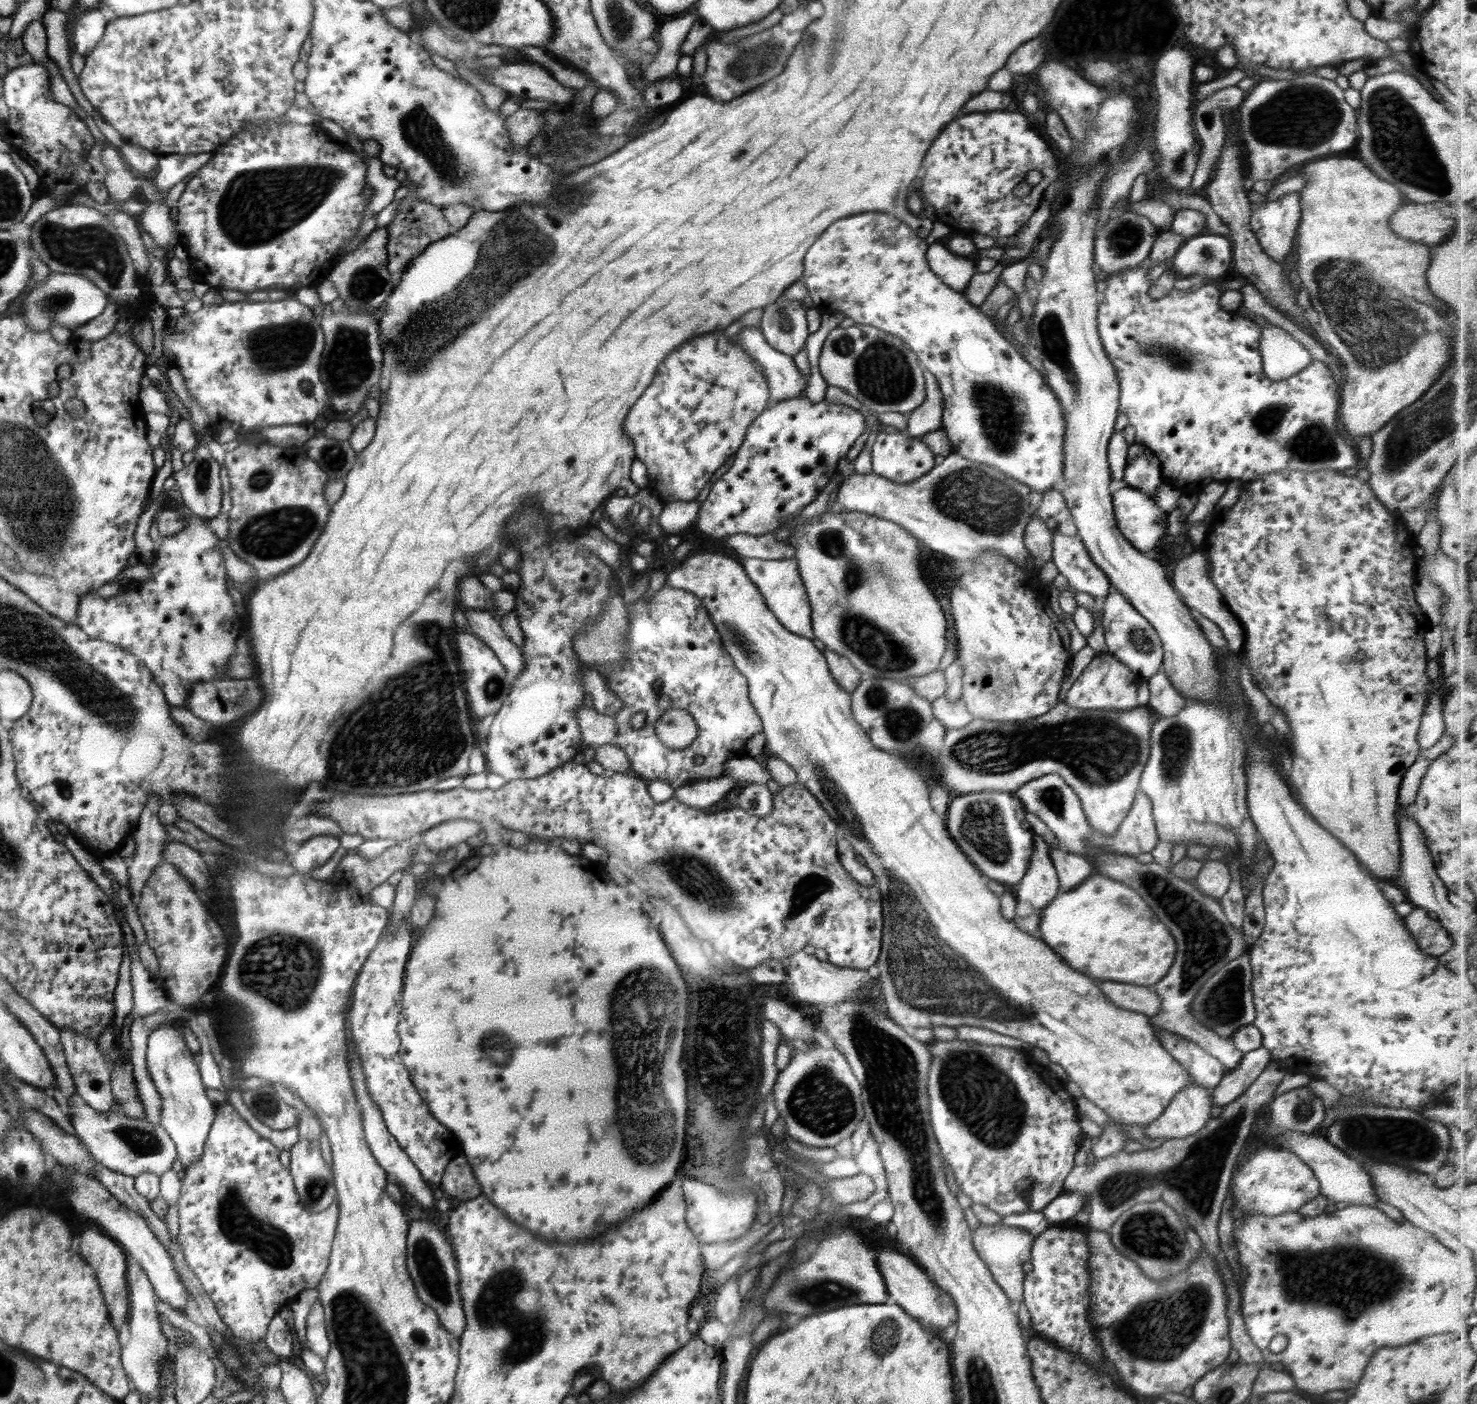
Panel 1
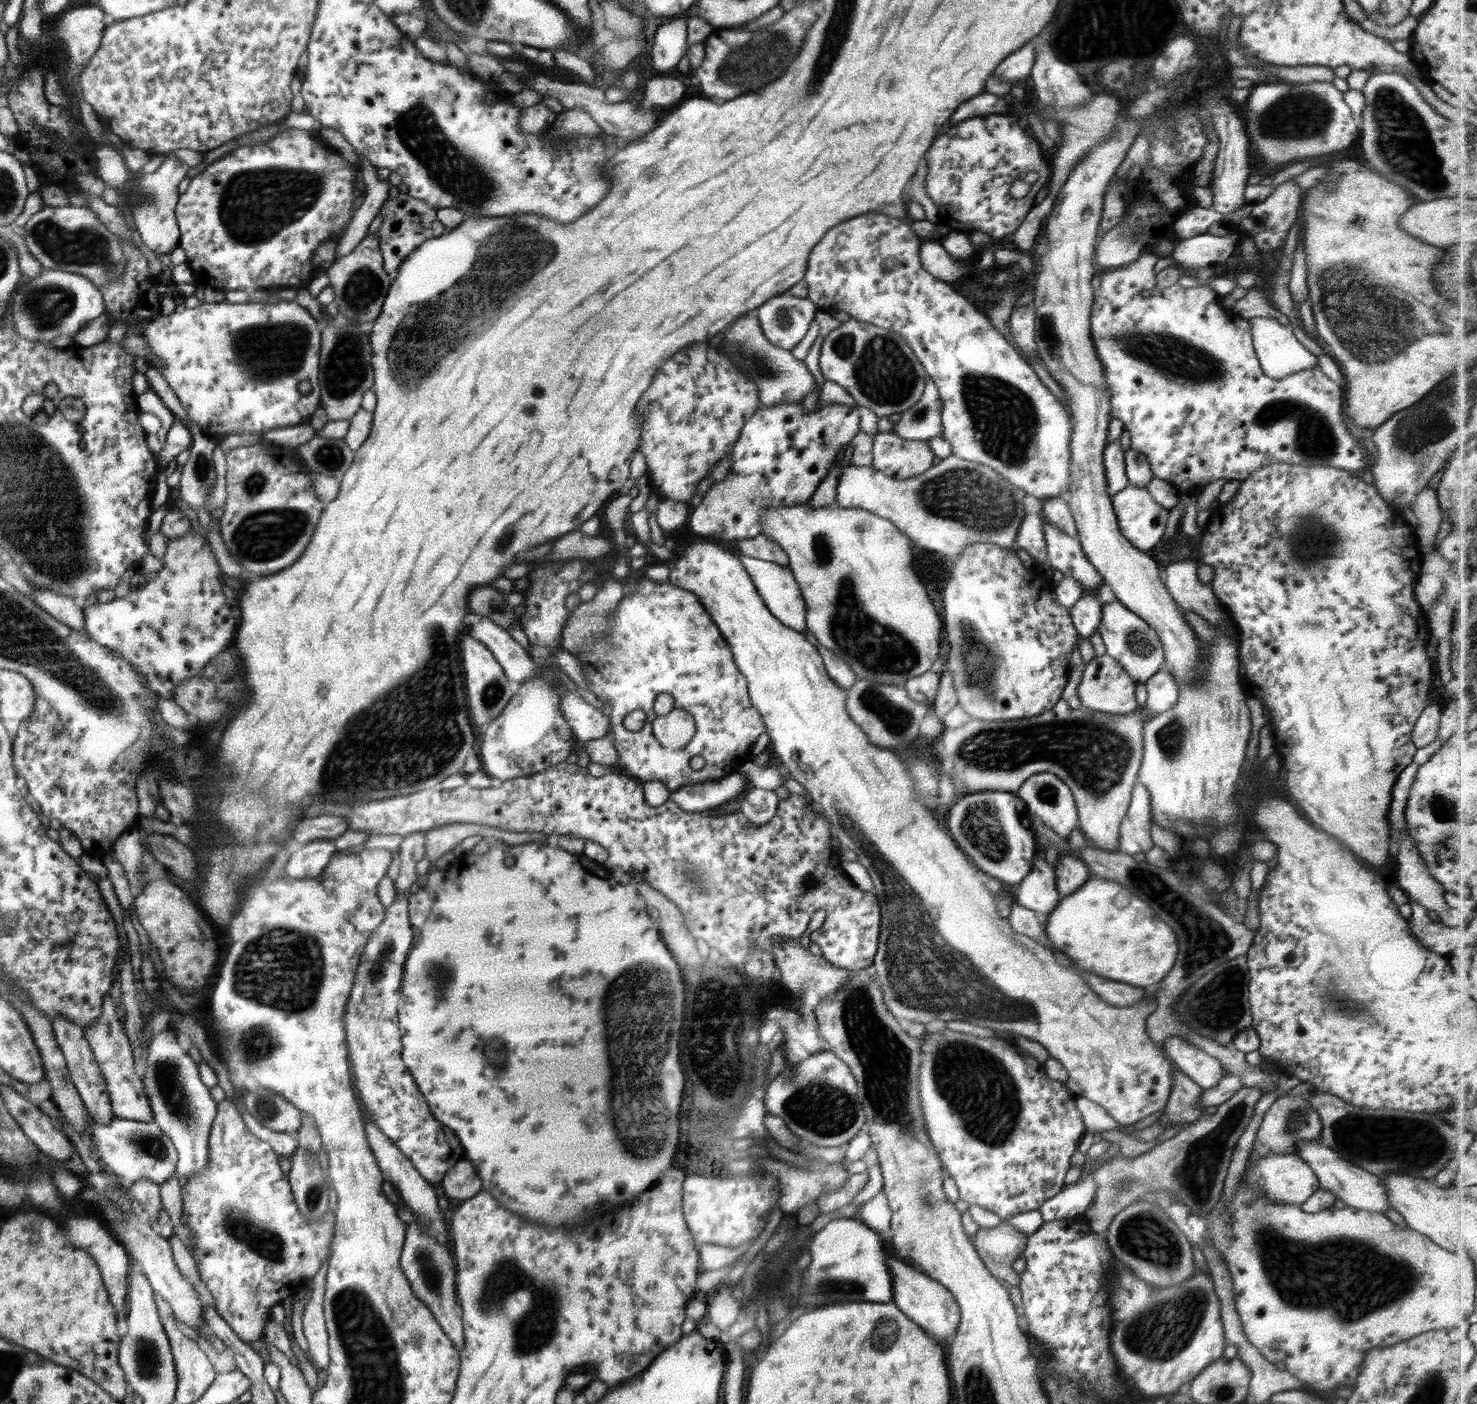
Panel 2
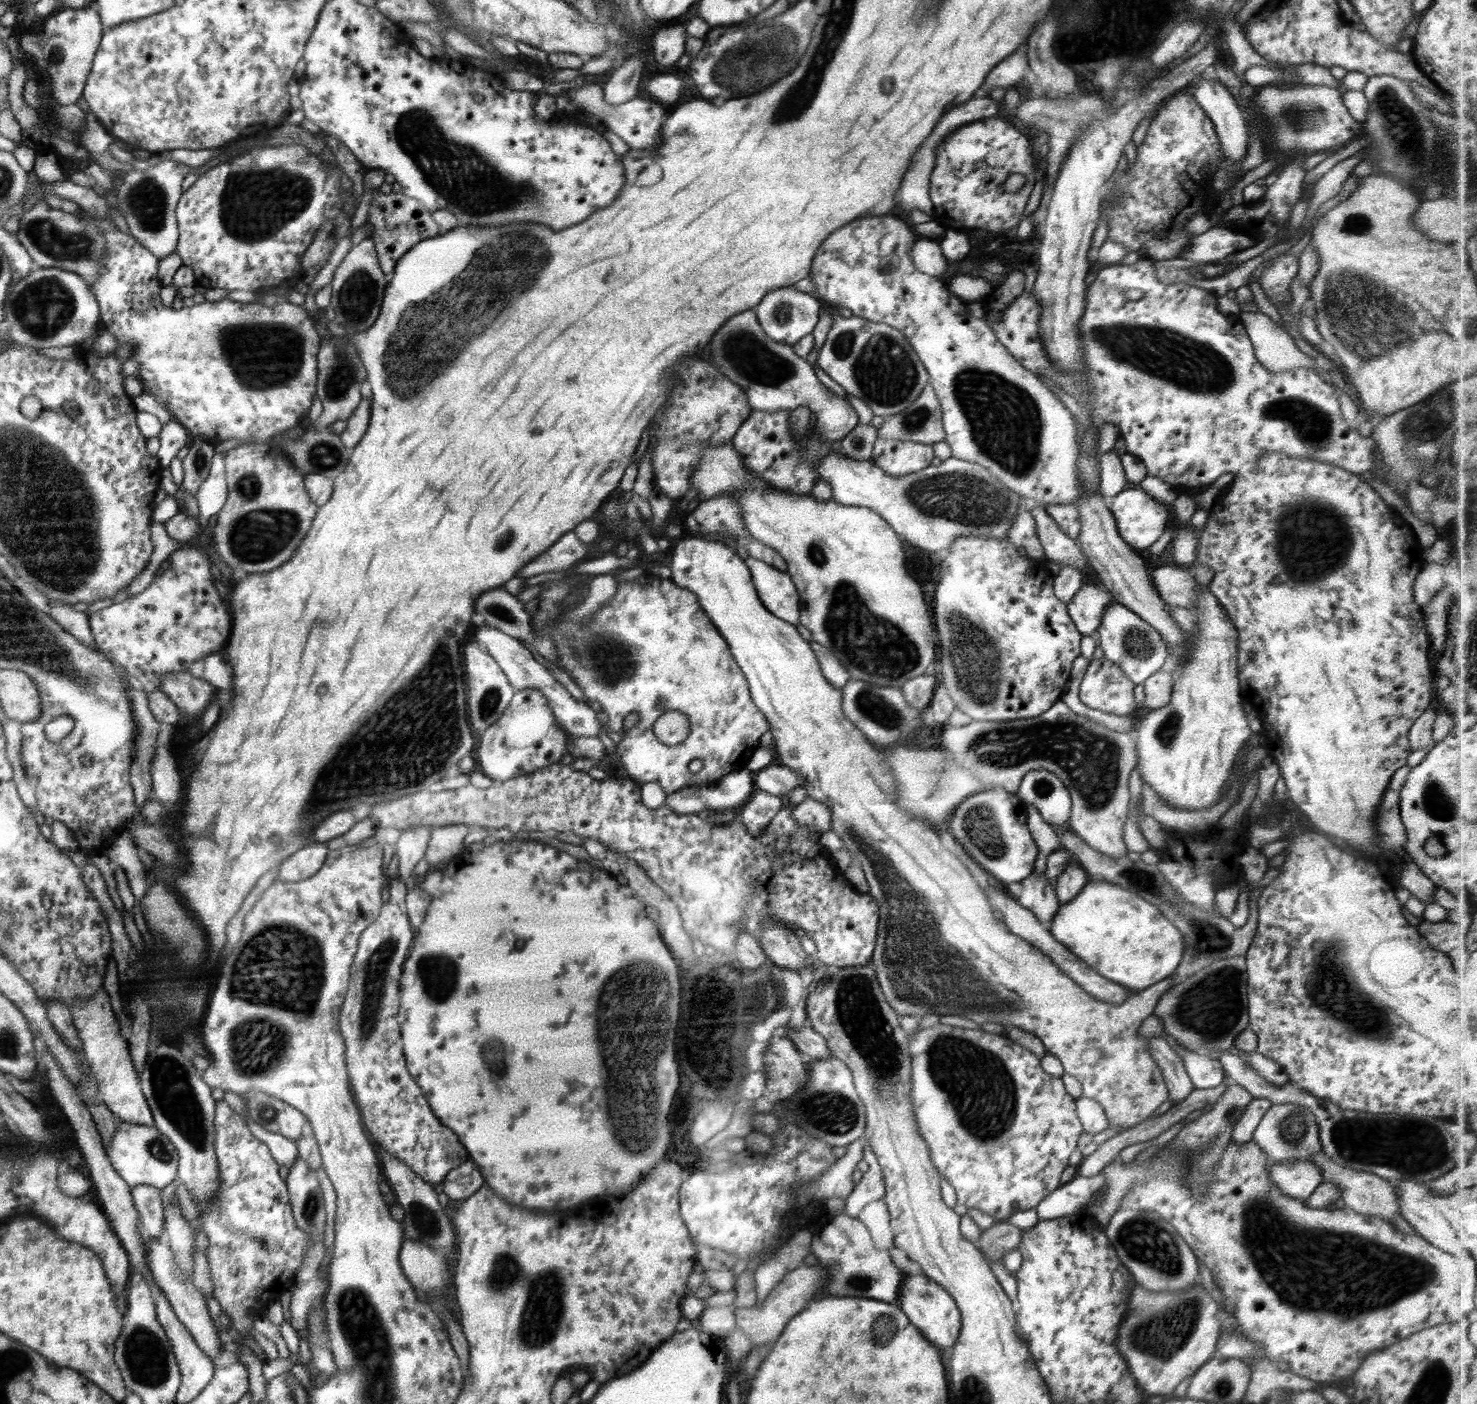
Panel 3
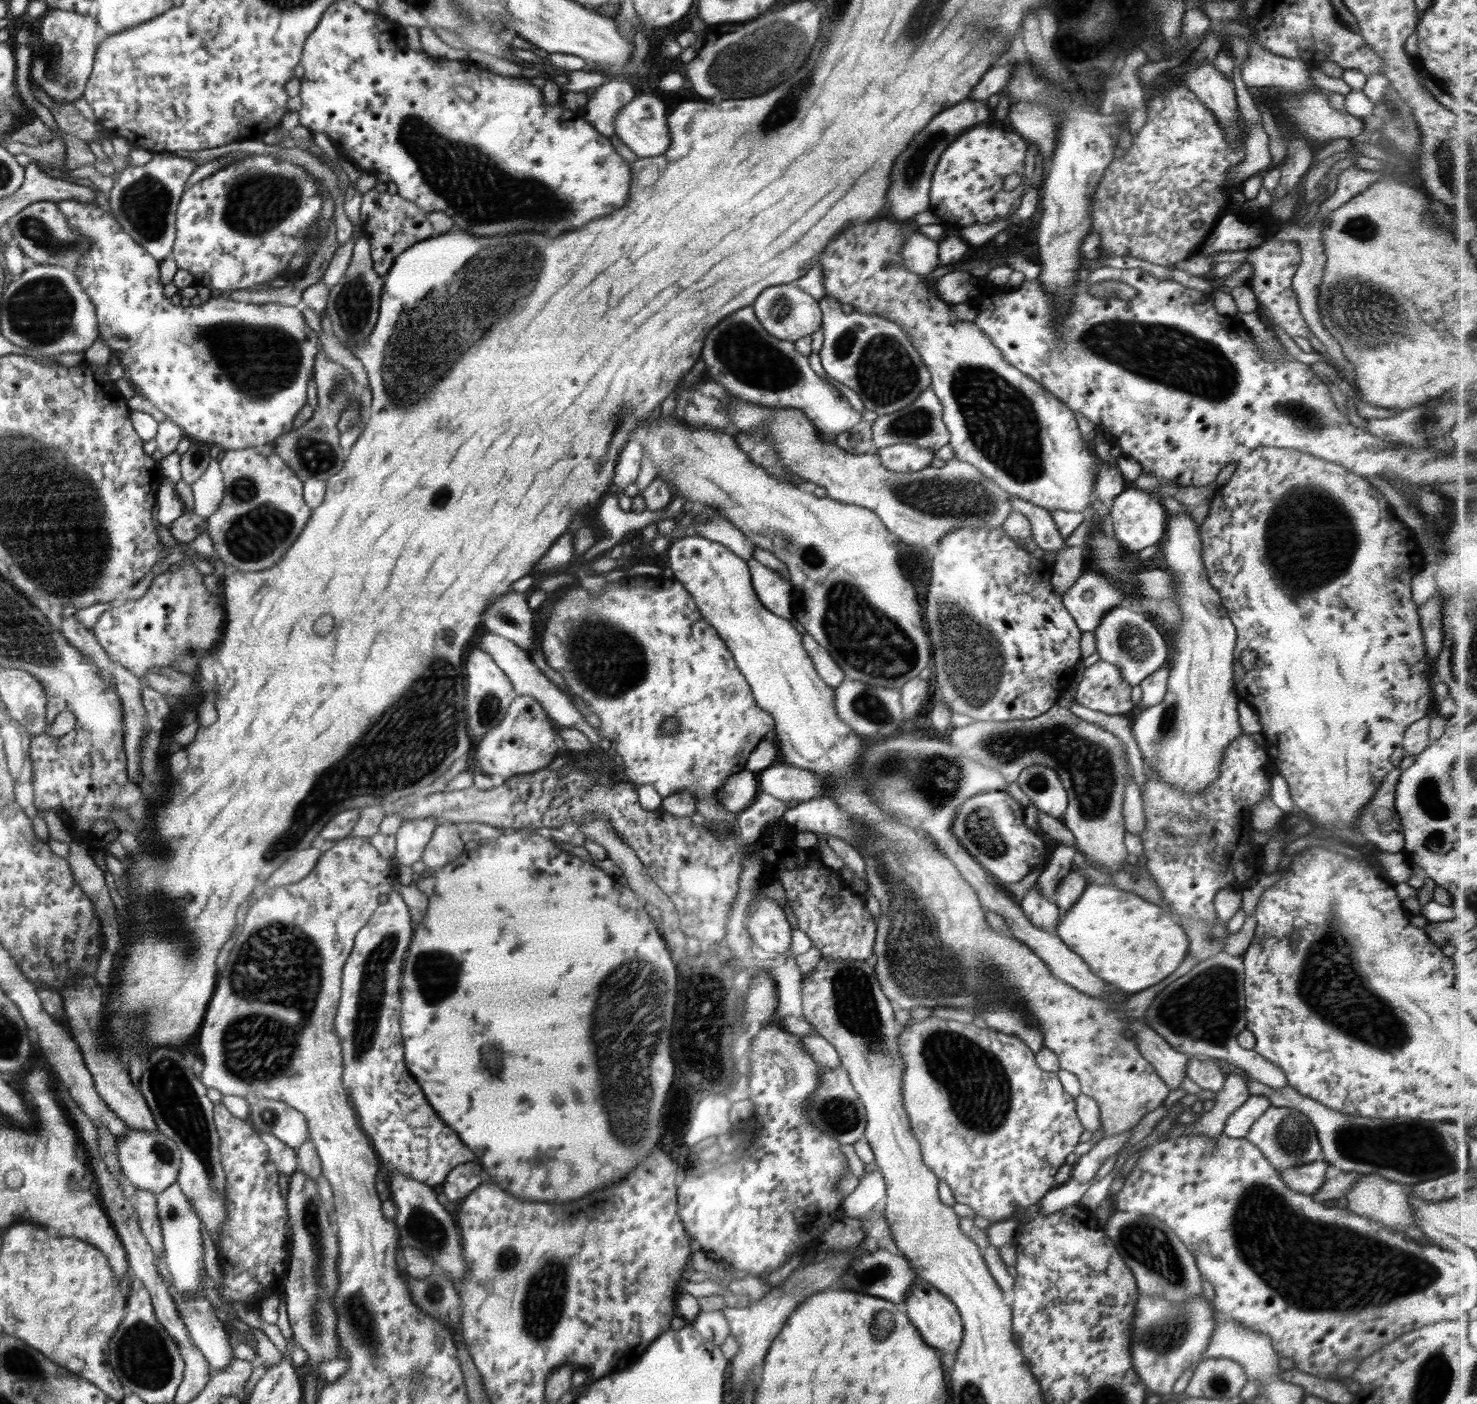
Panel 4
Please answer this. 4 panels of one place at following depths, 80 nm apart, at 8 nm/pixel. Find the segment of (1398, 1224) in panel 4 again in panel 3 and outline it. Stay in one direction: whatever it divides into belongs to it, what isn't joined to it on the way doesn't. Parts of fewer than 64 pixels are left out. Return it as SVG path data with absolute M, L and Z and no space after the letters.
M1323 1151L1312 1155L1311 1161L1315 1162L1321 1168L1324 1181L1333 1182L1338 1186L1341 1190L1342 1200L1352 1210L1363 1215L1378 1215L1382 1220L1390 1223L1394 1216L1400 1215L1398 1193L1395 1187L1396 1182L1386 1180L1368 1171L1354 1170L1353 1168L1342 1166L1340 1163L1336 1164L1333 1158L1324 1154Z

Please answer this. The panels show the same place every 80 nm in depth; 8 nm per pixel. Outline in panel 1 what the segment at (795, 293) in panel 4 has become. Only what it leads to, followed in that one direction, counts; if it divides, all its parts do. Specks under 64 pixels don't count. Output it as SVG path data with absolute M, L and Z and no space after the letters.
M780 297L764 307L761 331L772 348L793 357L805 348L809 332L806 312L808 307L801 301Z

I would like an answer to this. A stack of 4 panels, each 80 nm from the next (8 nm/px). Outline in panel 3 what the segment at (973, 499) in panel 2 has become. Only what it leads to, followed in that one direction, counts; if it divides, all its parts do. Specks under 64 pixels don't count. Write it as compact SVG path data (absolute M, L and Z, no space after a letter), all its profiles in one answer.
M832 451L819 458L818 480L826 480L832 487L832 499L844 506L860 506L876 512L902 540L922 550L934 550L943 555L952 547L958 536L984 536L986 539L1007 539L1012 521L1018 515L1022 498L1004 486L982 465L954 457L943 460L938 466L928 465L922 470L904 476L892 476L884 472L873 460L856 460L848 456L840 458Z

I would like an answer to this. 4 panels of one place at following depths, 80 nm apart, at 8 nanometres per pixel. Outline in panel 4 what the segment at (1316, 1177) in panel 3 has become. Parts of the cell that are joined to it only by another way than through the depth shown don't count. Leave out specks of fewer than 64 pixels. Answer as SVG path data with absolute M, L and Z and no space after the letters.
M1324 1159L1308 1164L1298 1165L1294 1168L1287 1168L1280 1171L1280 1178L1288 1188L1300 1194L1313 1194L1326 1178L1333 1172Z

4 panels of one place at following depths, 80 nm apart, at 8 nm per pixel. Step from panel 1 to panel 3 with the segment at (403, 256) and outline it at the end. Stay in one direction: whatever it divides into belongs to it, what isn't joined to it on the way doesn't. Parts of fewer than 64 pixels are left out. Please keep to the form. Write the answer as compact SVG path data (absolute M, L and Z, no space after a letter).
M377 191L370 203L366 223L370 223L373 228L370 238L374 241L380 268L388 282L390 282L390 276L394 276L398 258L402 254L406 254L420 240L434 238L439 230L439 226L434 222L431 212L419 200L410 198L402 192L385 194Z

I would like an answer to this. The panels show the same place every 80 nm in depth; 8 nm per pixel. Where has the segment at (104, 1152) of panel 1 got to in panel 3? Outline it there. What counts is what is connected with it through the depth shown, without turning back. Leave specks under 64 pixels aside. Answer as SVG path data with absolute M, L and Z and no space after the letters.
M124 1121L118 1123L114 1136L112 1136L112 1142L109 1143L109 1147L105 1151L114 1170L129 1184L130 1188L146 1185L157 1188L160 1192L170 1183L177 1182L178 1151L172 1142L153 1126L142 1126Z

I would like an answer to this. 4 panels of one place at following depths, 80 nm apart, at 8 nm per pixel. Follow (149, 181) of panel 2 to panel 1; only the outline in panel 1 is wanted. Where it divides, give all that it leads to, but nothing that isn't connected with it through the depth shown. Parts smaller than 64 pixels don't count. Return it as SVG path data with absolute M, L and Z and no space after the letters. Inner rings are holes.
M201 152L197 155L172 153L159 157L160 170L158 170L152 184L160 192L168 192L170 188L192 173L196 173L200 168L212 158L214 152ZM146 201L144 213L136 216L144 231L148 232L154 240L154 246L170 252L176 244L180 243L177 227L170 219L170 208L162 201Z

